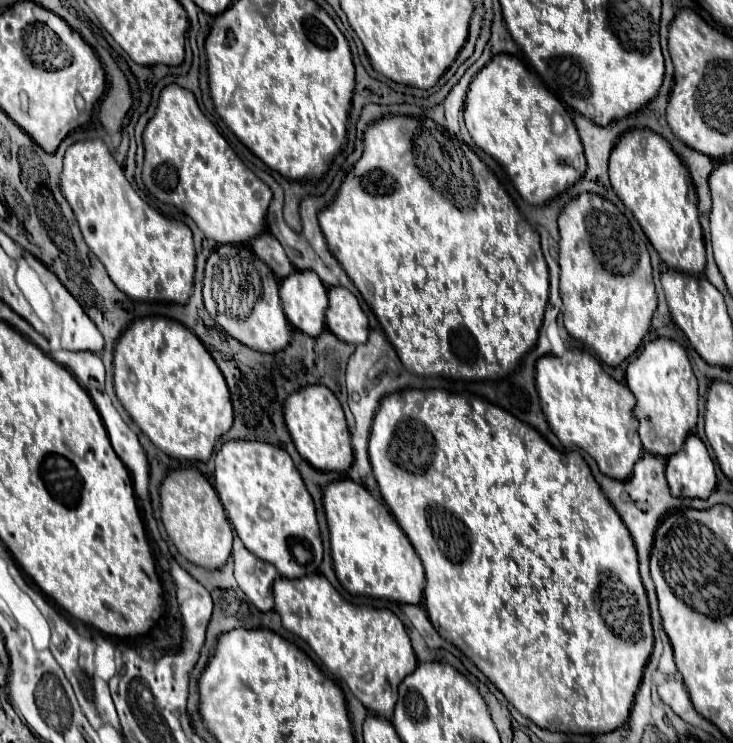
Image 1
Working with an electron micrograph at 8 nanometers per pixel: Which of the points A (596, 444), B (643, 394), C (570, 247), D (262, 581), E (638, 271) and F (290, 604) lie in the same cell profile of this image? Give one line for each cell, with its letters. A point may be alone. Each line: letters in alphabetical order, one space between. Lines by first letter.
A
B
C E
D
F

